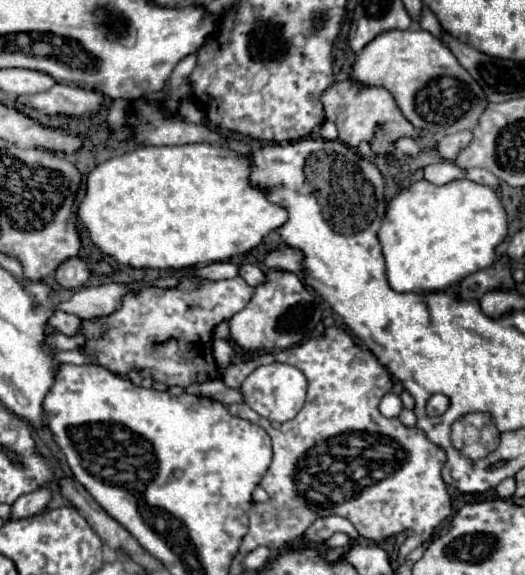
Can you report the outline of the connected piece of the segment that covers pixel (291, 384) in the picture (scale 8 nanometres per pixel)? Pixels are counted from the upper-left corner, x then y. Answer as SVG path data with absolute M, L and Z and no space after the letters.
M272 362L266 366L258 366L254 370L254 374L250 374L246 378L246 382L242 382L240 392L246 400L246 404L252 410L256 410L260 416L268 418L270 422L286 422L286 420L292 420L298 414L298 410L304 406L306 378L298 368L294 368L290 364Z

